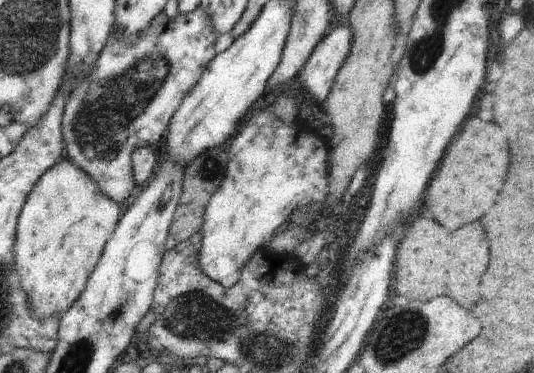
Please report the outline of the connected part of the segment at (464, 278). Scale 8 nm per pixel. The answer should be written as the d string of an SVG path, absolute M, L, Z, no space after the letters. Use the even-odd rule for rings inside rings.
M422 216L408 224L408 234L397 244L395 268L392 277L396 280L394 292L409 301L427 301L434 296L446 294L462 308L470 310L480 294L480 276L488 268L488 238L480 222L472 222L454 234L448 234L438 222Z

